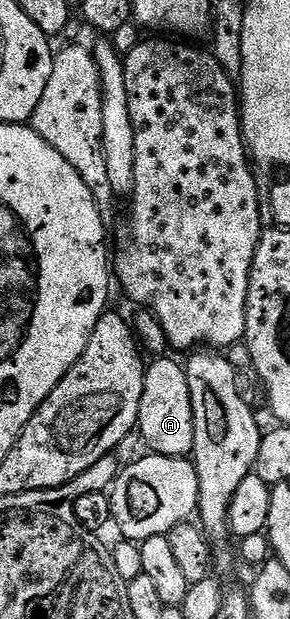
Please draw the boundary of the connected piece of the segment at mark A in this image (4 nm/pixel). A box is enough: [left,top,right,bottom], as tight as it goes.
[137,358,193,458]

